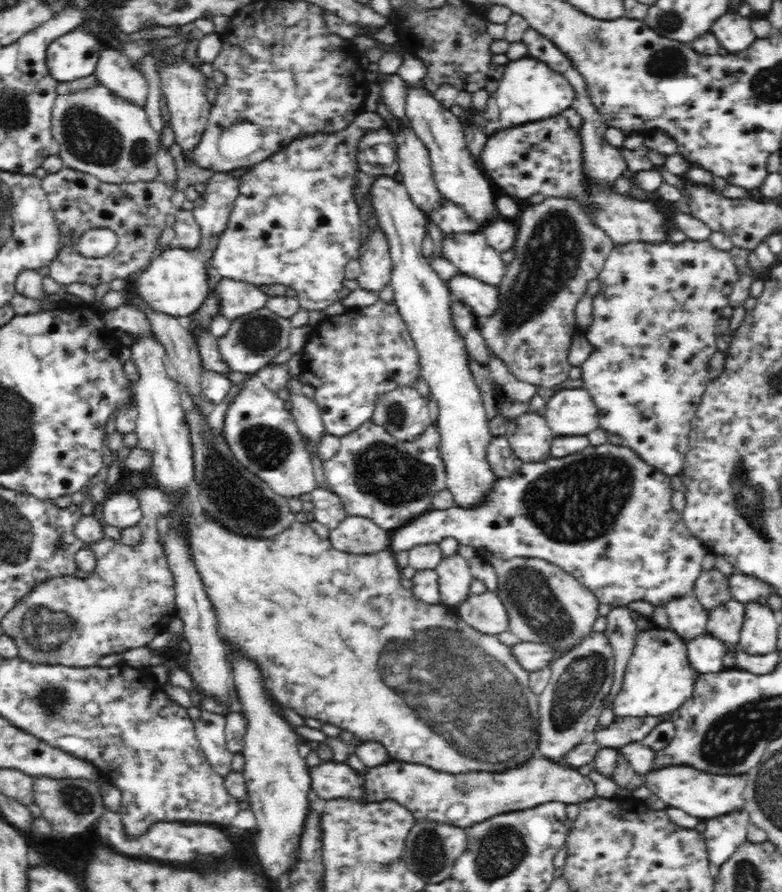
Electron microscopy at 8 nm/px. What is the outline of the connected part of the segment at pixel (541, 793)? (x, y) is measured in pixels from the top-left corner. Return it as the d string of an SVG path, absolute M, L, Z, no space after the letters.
M531 756L510 772L466 772L448 774L426 764L390 760L382 766L368 768L362 775L368 796L364 801L392 799L409 808L414 820L438 819L468 828L470 825L514 809L534 808L546 801L578 804L595 794L595 782L566 764Z

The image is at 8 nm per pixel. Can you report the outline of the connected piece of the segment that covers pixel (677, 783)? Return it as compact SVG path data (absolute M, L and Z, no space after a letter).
M672 766L648 772L645 775L646 786L664 804L679 808L690 816L700 820L713 819L716 816L726 816L732 812L744 811L744 790L747 787L747 776L742 774L706 774L706 772L694 772L694 768L684 766Z

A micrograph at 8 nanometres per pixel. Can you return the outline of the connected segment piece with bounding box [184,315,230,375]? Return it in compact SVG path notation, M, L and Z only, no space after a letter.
M190 315L184 319L193 339L196 341L199 357L204 370L216 371L226 375L229 368L219 359L217 341L208 327L204 327L196 317Z

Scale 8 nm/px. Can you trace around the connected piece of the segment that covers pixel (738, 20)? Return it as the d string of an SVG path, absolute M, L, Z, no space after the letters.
M729 12L713 25L711 31L728 53L738 53L749 48L757 39L751 24L752 18L743 18L738 13Z

